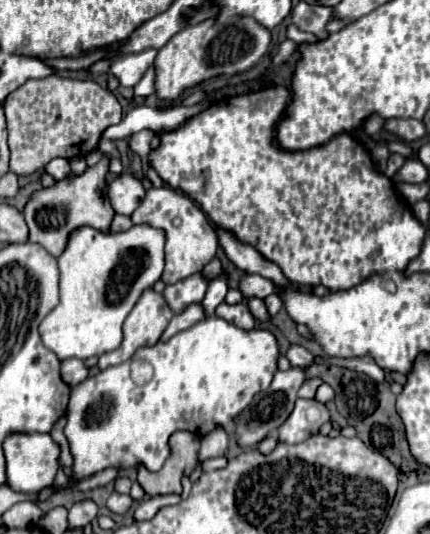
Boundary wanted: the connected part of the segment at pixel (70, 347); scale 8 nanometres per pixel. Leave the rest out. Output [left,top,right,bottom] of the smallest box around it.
[39,223,165,361]

